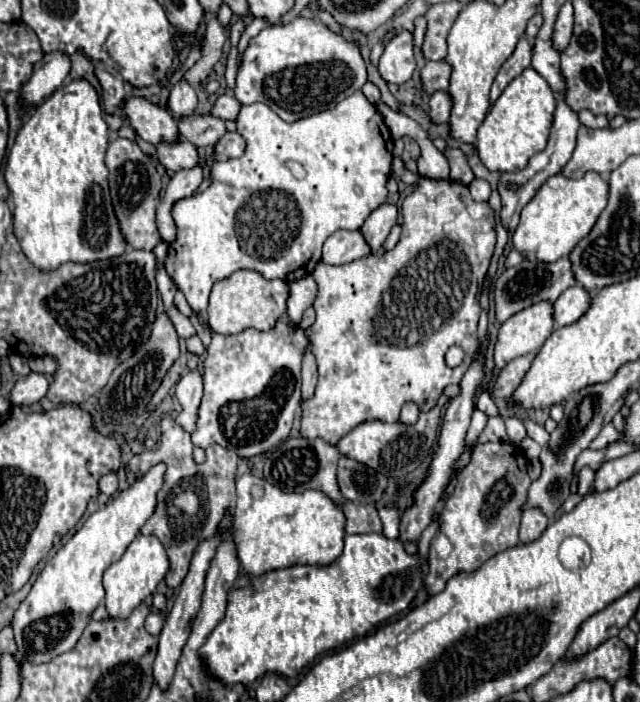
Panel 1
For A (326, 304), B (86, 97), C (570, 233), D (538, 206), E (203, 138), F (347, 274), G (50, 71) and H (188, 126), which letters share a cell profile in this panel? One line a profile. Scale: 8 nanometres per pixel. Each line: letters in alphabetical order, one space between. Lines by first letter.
A F
B
C D
E H
G

